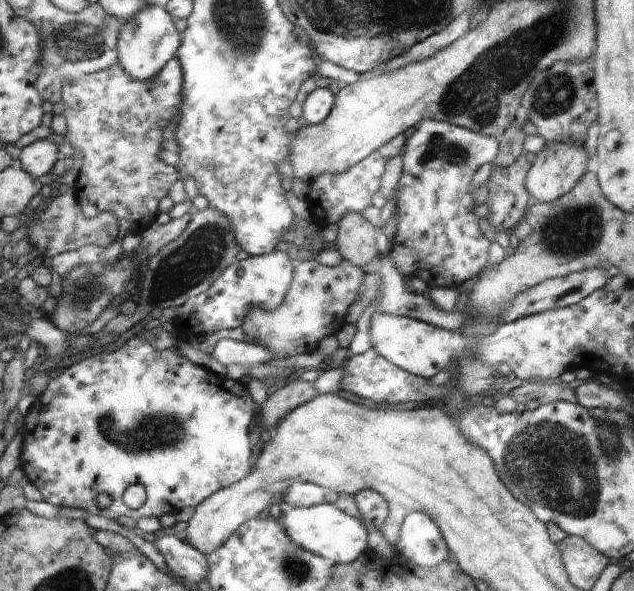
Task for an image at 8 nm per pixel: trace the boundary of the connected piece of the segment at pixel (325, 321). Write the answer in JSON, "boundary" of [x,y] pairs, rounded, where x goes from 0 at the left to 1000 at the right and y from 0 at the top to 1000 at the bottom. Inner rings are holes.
{"boundary":[[[497,435],[464,447],[461,475],[445,513],[432,523],[396,521],[380,550],[386,577],[421,589],[434,602],[461,604],[492,597],[511,572],[527,567],[546,547],[549,519],[566,497],[576,462],[550,442],[528,450],[500,443]]]}

